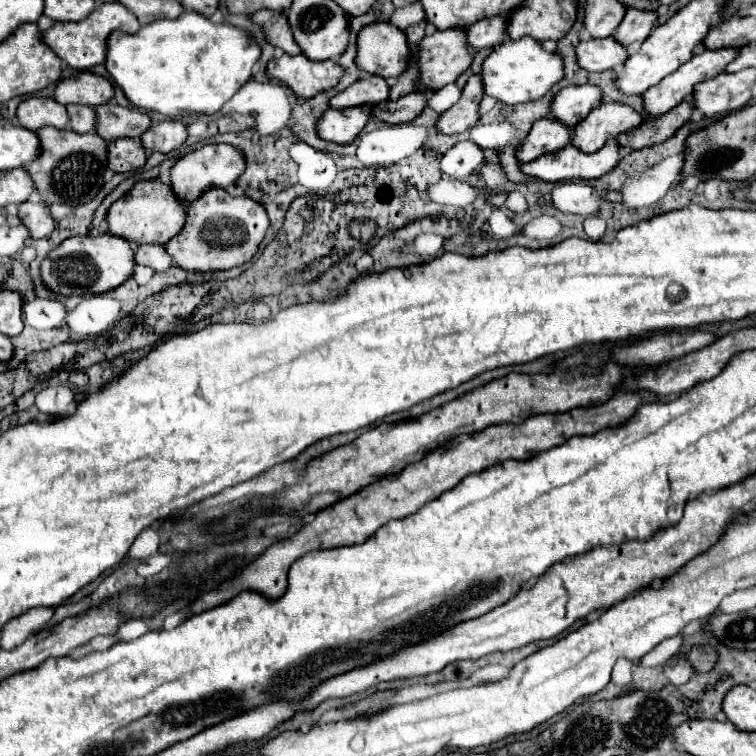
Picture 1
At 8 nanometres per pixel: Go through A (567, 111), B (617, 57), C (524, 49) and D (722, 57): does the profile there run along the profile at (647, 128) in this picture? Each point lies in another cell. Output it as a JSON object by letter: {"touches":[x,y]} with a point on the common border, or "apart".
{"A":"apart","B":"apart","C":"apart","D":{"touches":[668,110]}}

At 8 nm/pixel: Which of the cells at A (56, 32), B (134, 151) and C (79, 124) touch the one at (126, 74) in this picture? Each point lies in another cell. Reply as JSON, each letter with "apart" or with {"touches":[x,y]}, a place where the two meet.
{"A":{"touches":[109,35]},"B":"apart","C":"apart"}

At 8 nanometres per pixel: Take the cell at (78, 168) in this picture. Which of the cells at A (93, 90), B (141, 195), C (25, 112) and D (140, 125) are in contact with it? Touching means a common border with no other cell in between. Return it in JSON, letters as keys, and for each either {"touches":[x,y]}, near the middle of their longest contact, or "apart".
{"A":"apart","B":"apart","C":{"touches":[51,126]},"D":{"touches":[101,136]}}

